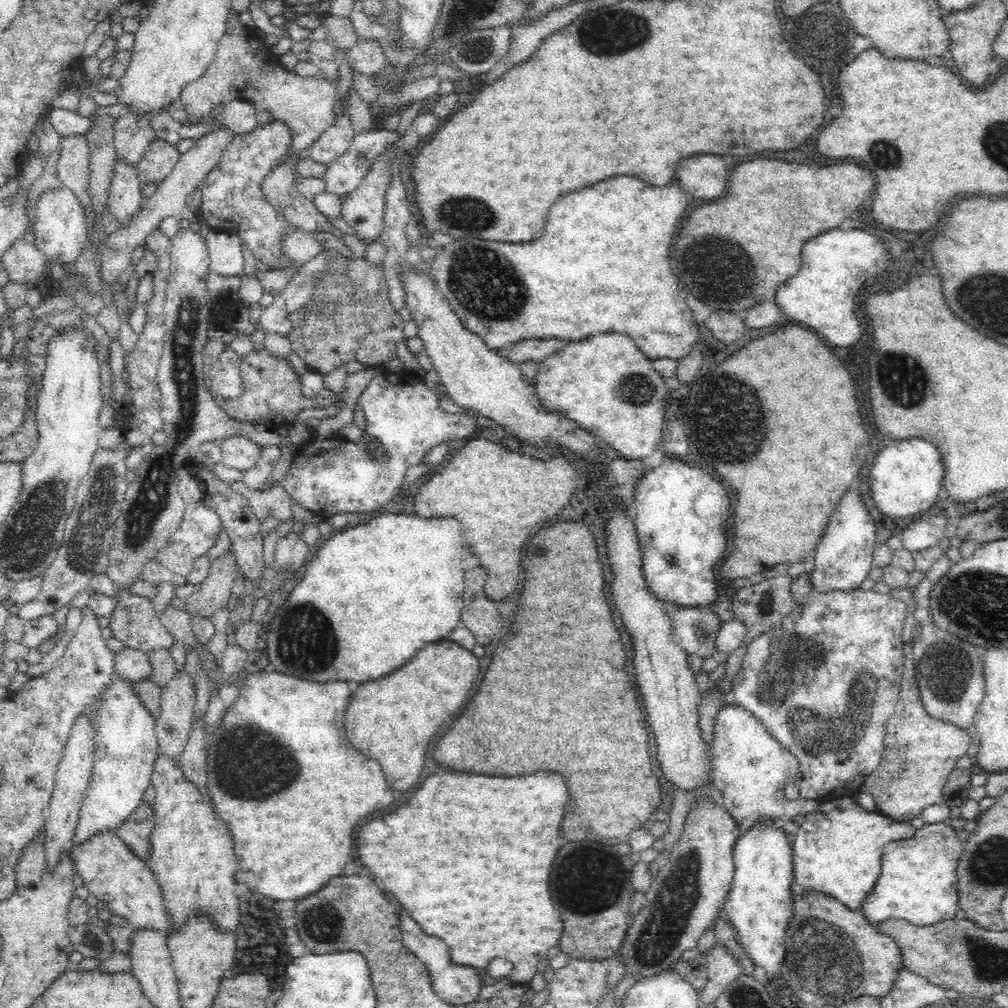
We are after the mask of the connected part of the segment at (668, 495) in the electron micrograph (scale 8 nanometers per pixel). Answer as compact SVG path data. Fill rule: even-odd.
M668 454L660 466L647 469L634 488L636 509L635 529L642 549L646 586L662 601L673 602L678 606L698 608L710 607L718 600L716 593L714 564L722 558L726 550L726 520L730 516L730 500L718 480L700 468L692 468L686 462L670 460Z

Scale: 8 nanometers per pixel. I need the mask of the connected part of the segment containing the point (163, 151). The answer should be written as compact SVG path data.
M158 138L150 142L144 156L136 165L141 184L157 185L163 181L172 172L179 155L177 145Z

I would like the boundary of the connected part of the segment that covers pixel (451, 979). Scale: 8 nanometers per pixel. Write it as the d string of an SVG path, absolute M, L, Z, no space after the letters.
M390 898L394 902L394 906L398 908L400 912L400 934L403 938L403 943L406 948L410 948L410 952L414 952L418 956L418 960L428 968L430 972L433 991L436 996L447 1002L448 1004L461 1005L474 1002L478 999L480 989L483 987L482 979L480 979L480 973L478 969L471 966L464 966L462 964L452 964L450 956L448 956L448 946L440 940L440 938L434 938L434 936L424 936L424 932L420 932L420 926L400 908L400 904L396 904L394 898Z

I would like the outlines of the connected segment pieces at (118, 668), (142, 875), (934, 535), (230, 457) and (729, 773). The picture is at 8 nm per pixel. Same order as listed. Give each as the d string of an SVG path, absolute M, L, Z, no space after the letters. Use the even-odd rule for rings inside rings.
M128 647L114 652L114 674L132 682L148 679L152 674L148 654Z
M106 829L93 834L83 843L72 845L68 850L74 863L74 871L84 879L89 894L94 894L114 915L128 920L128 926L134 928L156 929L170 934L160 885L156 877L140 857L120 838L116 829Z
M946 513L944 516L928 516L926 520L910 524L898 539L902 547L912 552L934 547L945 537L944 530L948 528L949 522L950 516L946 516Z
M232 435L220 442L221 462L226 466L245 471L258 464L261 456L261 446L244 436Z
M738 704L723 705L715 716L711 767L712 787L722 798L722 806L731 813L743 832L754 827L762 818L783 823L792 820L794 816L810 815L819 808L815 803L797 803L785 798L784 787L798 774L799 761L767 732L766 727L749 710Z

